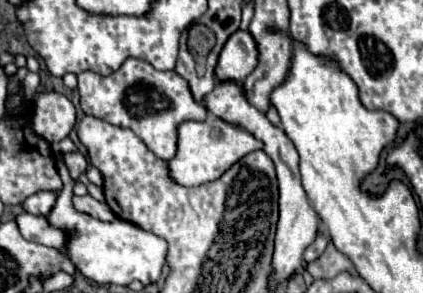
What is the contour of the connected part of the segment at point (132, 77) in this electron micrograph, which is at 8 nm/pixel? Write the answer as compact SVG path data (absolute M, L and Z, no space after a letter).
M129 58L123 66L109 74L101 76L95 72L81 72L79 76L79 94L81 108L85 114L101 118L113 126L133 130L147 148L161 160L171 160L177 150L177 126L187 120L205 120L205 106L197 104L189 92L187 82L177 72L155 70L149 62Z

